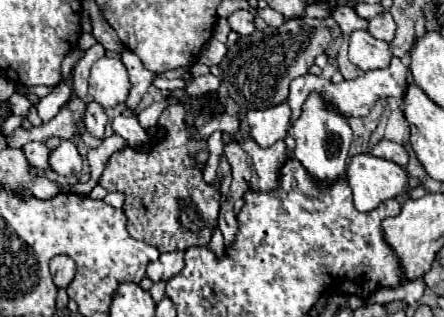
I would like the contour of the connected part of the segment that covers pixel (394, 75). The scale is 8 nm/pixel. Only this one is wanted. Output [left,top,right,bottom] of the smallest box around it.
[287,56,409,122]

